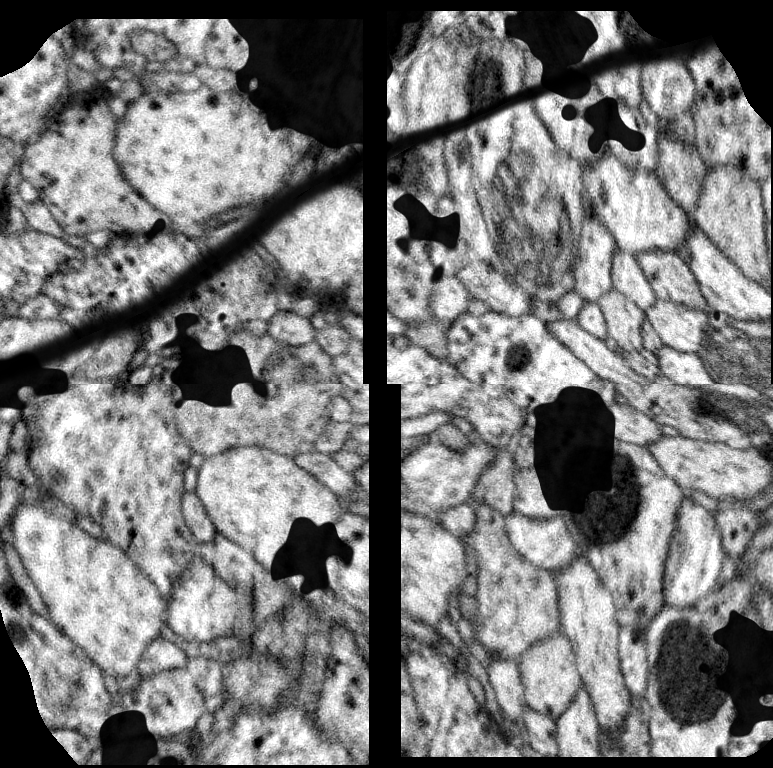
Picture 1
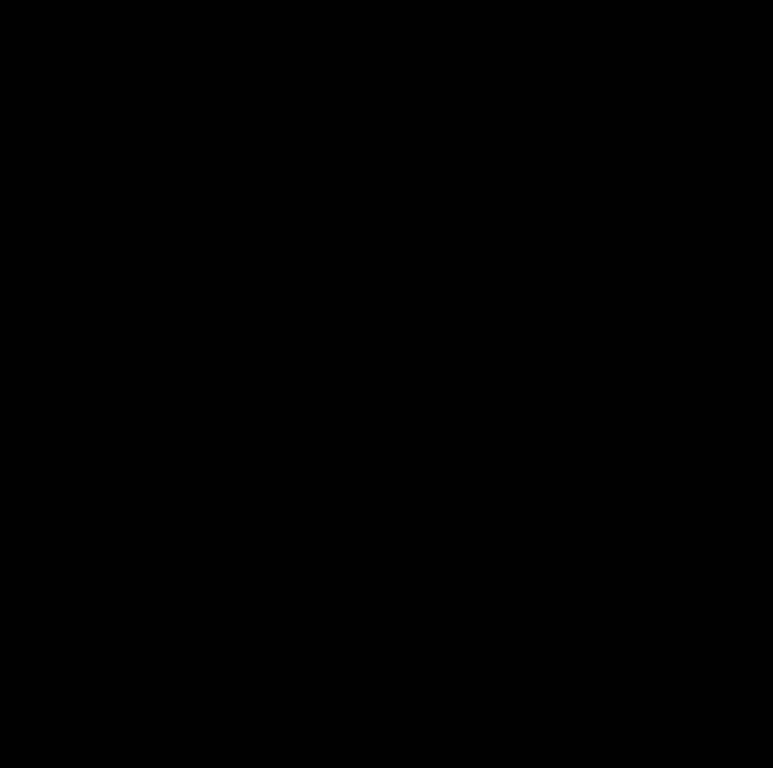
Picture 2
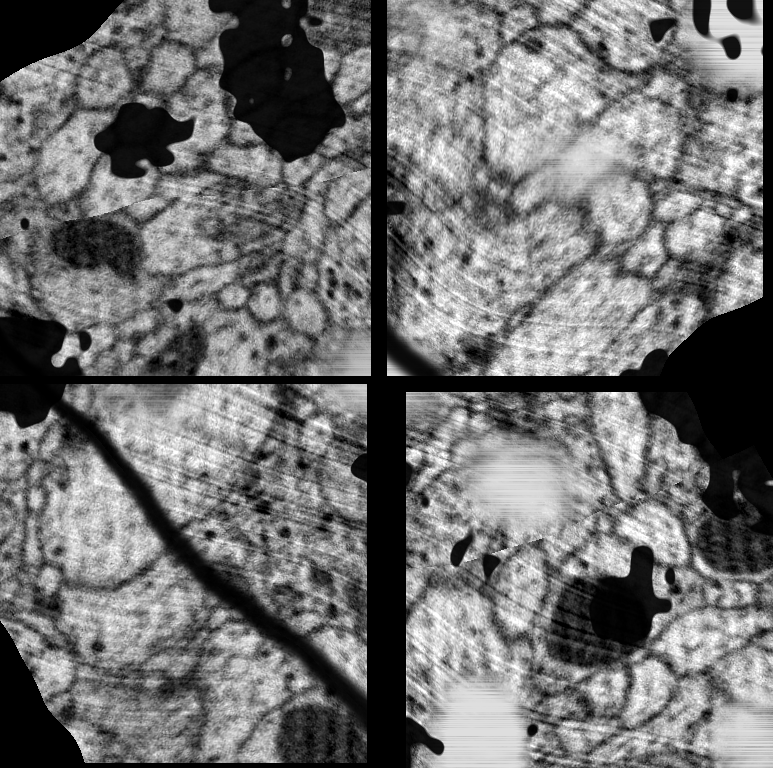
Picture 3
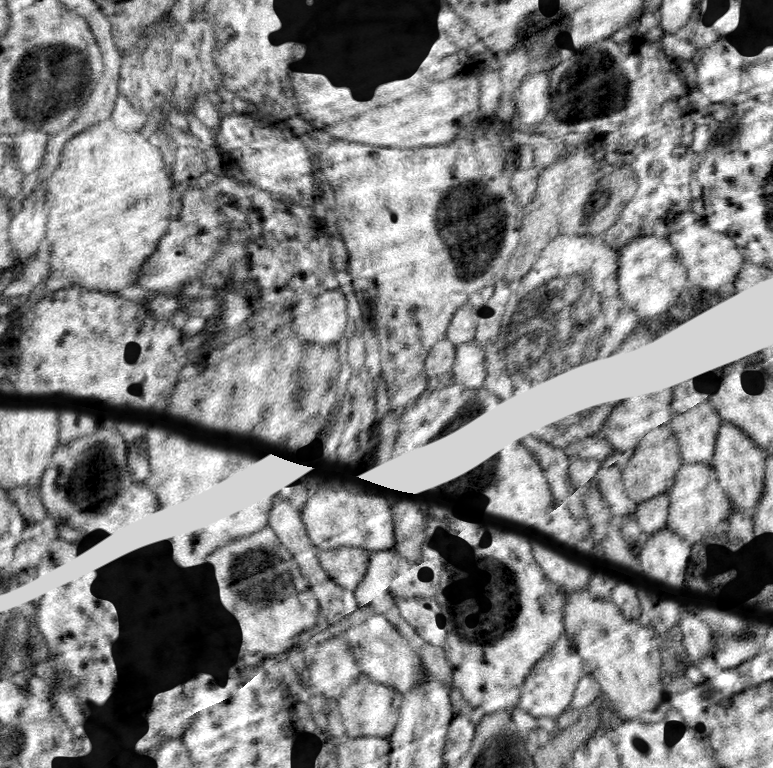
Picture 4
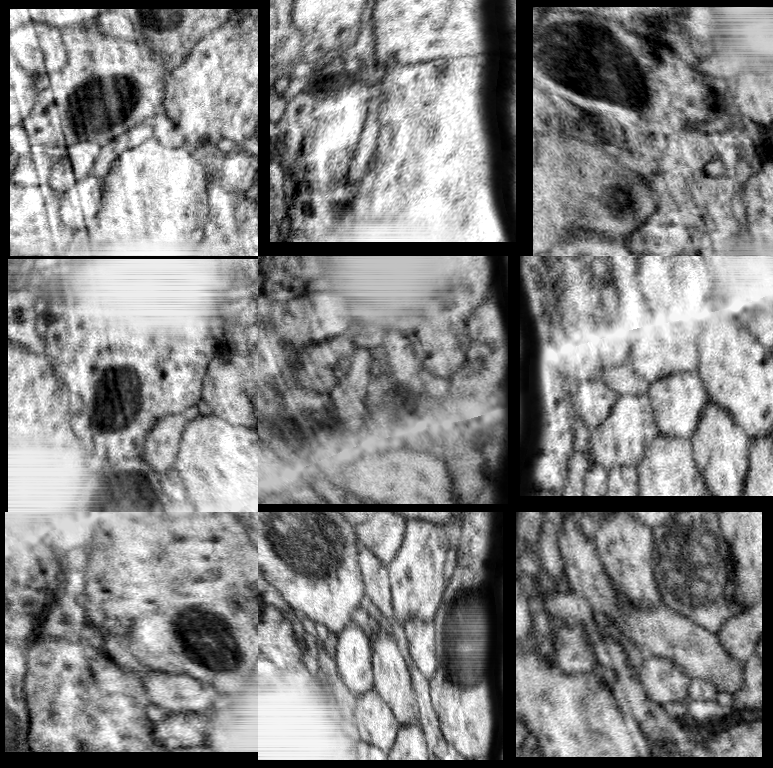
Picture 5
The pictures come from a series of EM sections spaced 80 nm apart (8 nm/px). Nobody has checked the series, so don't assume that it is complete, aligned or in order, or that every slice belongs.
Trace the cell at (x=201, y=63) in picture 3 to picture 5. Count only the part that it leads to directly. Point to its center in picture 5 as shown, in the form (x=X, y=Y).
(x=751, y=523)

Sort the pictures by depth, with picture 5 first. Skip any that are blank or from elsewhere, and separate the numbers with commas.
5, 4, 1, 3

